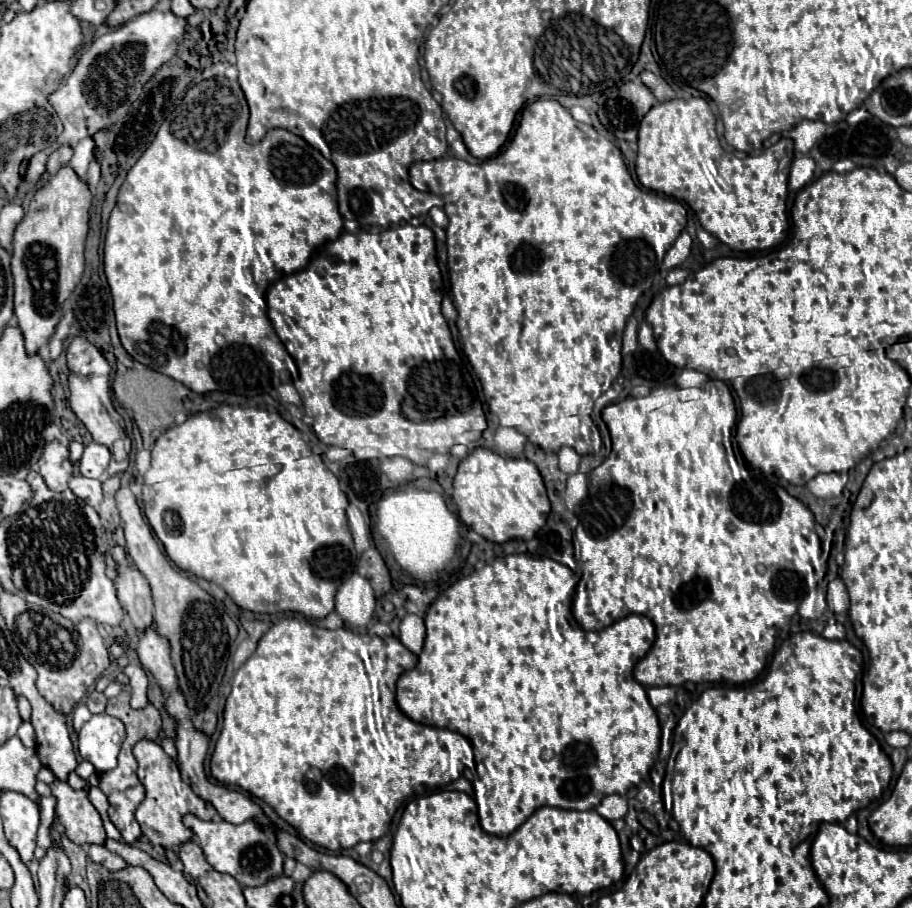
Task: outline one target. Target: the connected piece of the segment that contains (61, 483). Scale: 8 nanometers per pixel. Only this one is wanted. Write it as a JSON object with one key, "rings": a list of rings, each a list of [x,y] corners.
{"rings":[[[49,442],[39,458],[39,474],[53,492],[65,492],[67,482],[73,474],[73,464],[69,460],[69,450],[61,442]]]}

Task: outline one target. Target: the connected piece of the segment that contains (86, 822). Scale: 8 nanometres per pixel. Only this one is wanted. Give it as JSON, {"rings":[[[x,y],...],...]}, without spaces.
{"rings":[[[55,780],[51,792],[57,798],[57,816],[65,828],[65,836],[83,846],[83,844],[105,844],[105,828],[99,812],[89,802],[87,792],[71,790],[67,782]]]}

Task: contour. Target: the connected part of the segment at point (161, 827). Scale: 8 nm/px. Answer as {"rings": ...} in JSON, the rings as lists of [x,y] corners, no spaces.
{"rings":[[[141,740],[139,744],[135,744],[133,748],[133,756],[139,764],[137,776],[143,782],[147,796],[141,802],[141,806],[137,808],[137,822],[143,830],[143,834],[149,838],[149,842],[153,846],[161,846],[165,850],[169,850],[169,844],[185,844],[193,838],[193,832],[189,828],[183,826],[183,816],[185,814],[193,814],[201,820],[213,820],[213,816],[217,814],[217,810],[213,806],[209,806],[205,800],[201,800],[189,784],[183,782],[177,764],[171,760],[171,756],[167,756],[163,752],[163,748],[157,742],[151,740]]]}

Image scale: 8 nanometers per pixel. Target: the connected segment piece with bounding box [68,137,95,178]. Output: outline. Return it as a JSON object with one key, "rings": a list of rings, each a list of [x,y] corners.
{"rings":[[[87,137],[81,140],[74,148],[73,156],[68,165],[75,170],[80,178],[84,178],[88,171],[94,147],[94,140]]]}

